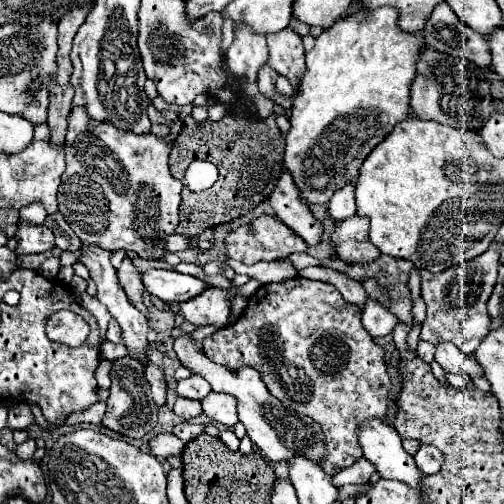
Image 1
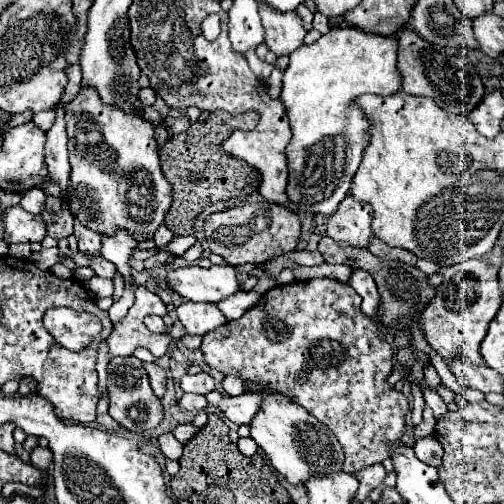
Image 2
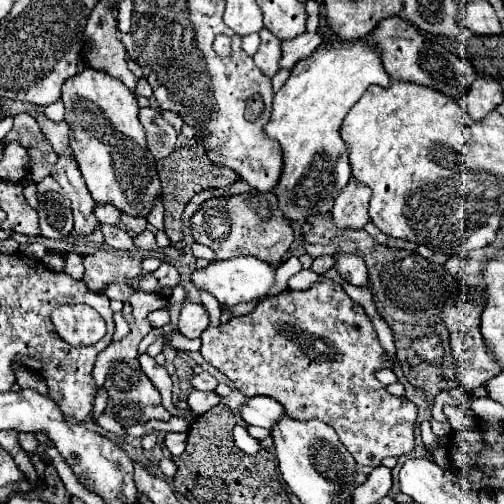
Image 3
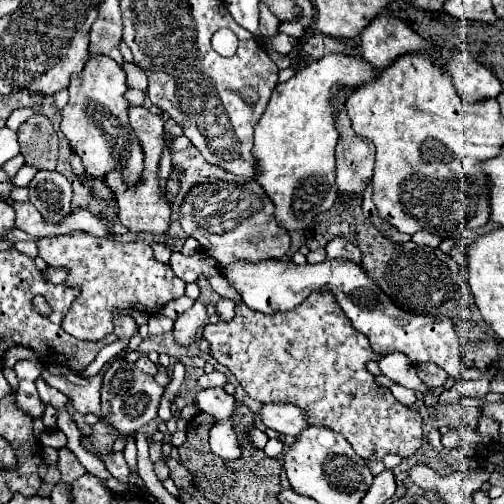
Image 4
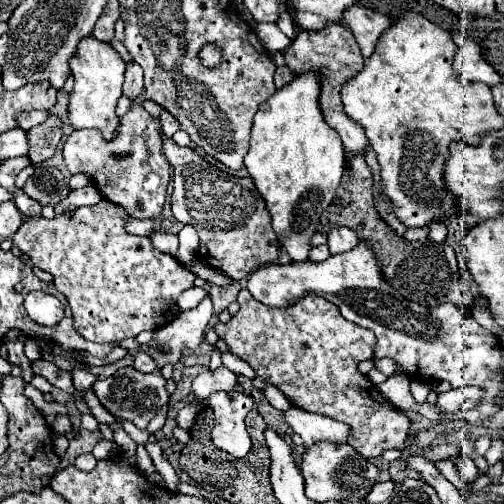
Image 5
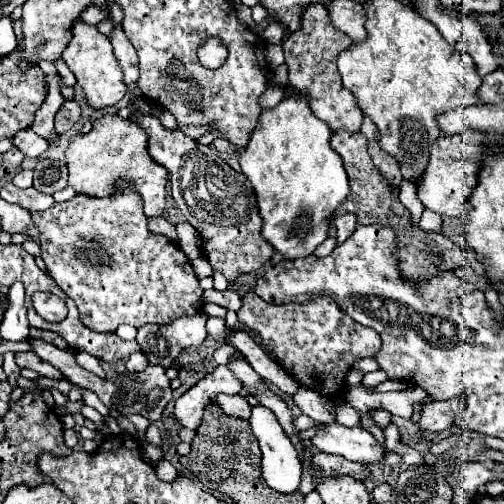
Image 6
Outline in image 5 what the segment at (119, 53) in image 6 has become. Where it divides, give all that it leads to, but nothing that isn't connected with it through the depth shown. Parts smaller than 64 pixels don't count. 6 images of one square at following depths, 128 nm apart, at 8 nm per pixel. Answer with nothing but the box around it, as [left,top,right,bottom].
[64,64,170,218]

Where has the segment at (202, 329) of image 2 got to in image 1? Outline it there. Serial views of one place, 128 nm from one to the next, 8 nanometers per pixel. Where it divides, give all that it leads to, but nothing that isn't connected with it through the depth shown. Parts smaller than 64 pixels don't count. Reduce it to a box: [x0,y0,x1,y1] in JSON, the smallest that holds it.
[180,278,261,326]

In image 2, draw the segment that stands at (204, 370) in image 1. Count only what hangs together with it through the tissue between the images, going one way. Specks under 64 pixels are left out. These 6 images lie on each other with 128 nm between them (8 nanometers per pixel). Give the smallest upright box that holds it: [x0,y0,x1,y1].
[222,376,344,484]

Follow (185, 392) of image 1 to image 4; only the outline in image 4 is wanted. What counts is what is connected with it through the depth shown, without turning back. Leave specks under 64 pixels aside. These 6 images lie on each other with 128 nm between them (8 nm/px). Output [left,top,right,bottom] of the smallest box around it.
[198,372,226,388]

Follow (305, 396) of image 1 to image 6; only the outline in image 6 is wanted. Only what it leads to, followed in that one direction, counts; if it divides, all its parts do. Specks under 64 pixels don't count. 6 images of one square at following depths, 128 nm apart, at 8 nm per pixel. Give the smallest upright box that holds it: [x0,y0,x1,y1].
[238,292,392,430]

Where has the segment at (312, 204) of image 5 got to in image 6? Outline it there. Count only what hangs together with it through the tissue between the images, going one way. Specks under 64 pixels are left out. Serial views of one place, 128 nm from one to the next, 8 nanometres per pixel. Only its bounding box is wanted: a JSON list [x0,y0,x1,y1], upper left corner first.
[240,92,348,260]

